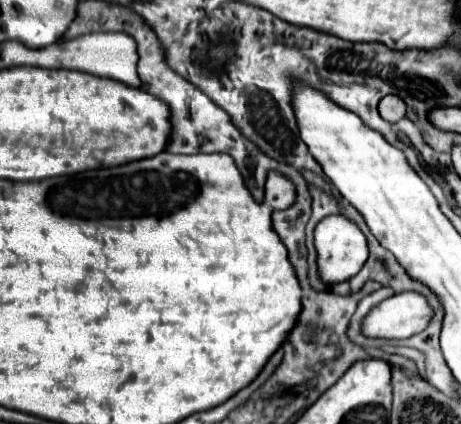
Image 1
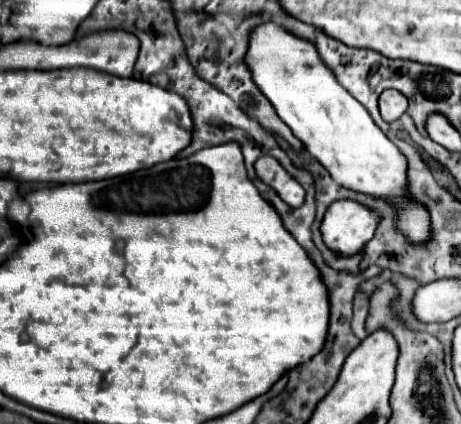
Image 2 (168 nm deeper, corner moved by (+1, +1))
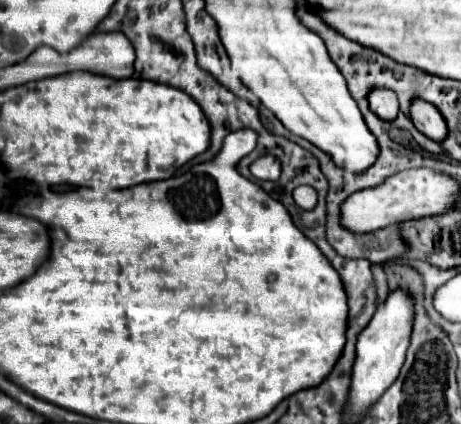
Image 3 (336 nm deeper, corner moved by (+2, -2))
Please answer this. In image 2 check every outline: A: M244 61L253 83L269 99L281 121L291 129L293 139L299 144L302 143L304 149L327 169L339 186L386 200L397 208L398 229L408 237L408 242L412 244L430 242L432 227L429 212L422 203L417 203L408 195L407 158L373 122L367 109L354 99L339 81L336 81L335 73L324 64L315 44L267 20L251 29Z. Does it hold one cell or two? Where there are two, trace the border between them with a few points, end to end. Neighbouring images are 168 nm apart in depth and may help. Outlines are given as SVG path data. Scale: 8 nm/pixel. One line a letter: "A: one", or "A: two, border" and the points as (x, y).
A: one

